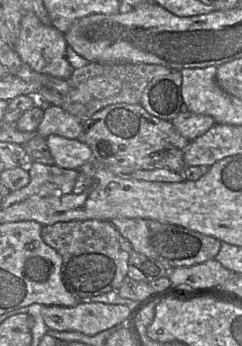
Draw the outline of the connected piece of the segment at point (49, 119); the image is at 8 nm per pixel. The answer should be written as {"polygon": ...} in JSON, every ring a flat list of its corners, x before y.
{"polygon":[[45,105,42,121,37,134,46,138,55,134,68,139,80,139,83,122,67,112,63,107]]}

